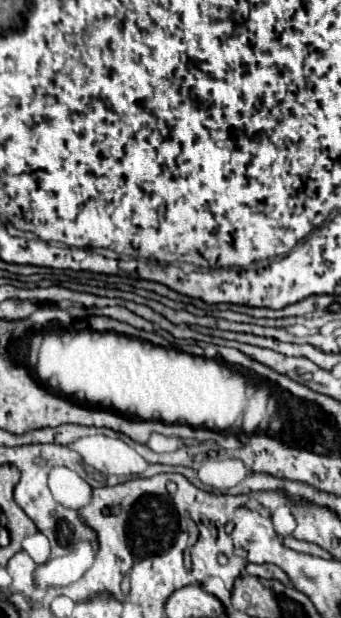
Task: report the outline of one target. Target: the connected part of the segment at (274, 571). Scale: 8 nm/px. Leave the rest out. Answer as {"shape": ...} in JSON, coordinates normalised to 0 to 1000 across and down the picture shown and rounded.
{"shape":[[[730,911],[721,916],[721,924],[727,930],[754,932],[771,937],[821,937],[830,942],[842,942],[842,930],[836,930],[833,924],[812,917],[809,914],[751,914],[742,911]]]}

